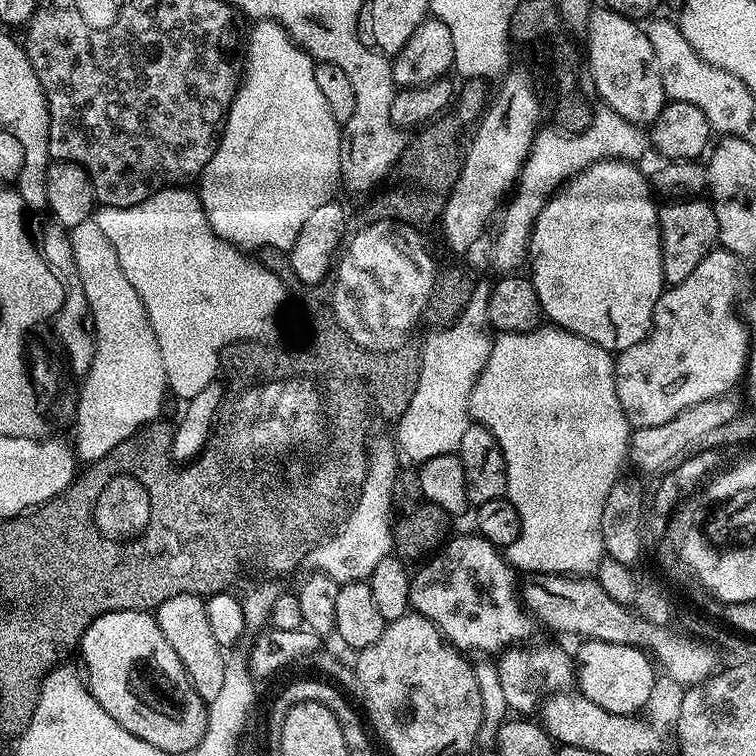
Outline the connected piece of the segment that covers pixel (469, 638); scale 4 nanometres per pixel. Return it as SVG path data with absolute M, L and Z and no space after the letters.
M479 534L471 535L453 535L435 555L425 559L417 567L421 567L417 572L415 569L411 573L410 608L411 611L428 619L453 648L465 654L473 654L472 652L500 654L527 641L524 639L531 634L534 620L522 599L518 584L516 588L517 573L508 563L505 553Z

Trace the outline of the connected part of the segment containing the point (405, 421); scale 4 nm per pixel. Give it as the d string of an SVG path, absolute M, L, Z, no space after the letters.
M477 283L468 305L454 322L438 328L442 330L430 335L421 349L417 388L407 410L396 424L400 448L410 459L416 460L415 463L421 464L438 454L456 452L471 423L469 396L492 349L488 322L489 290L487 283Z

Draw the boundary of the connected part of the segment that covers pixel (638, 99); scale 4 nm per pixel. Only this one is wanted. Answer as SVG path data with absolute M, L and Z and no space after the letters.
M607 6L598 8L589 11L586 25L592 36L590 43L595 85L602 98L606 98L612 110L622 118L637 126L652 126L664 109L666 97L660 75L653 68L655 54L645 29L635 19L613 12Z

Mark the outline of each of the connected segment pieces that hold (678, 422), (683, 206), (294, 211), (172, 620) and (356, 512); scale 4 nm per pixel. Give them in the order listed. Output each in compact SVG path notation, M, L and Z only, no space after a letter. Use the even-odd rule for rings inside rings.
M729 395L716 396L714 399L706 399L700 403L691 404L686 410L680 411L674 418L660 426L650 426L635 429L630 436L629 451L631 455L640 459L641 466L646 470L658 470L664 466L669 467L689 445L696 445L702 441L708 434L724 427L726 424L731 425L740 414L737 402Z
M680 198L659 209L660 249L665 285L681 284L698 270L698 262L717 247L720 227L716 209L704 198ZM705 200L705 201L704 201Z
M259 20L251 25L252 33L247 33L246 44L248 40L248 57L242 60L242 75L236 90L236 97L233 98L232 104L228 107L228 118L224 121L224 131L220 133L220 144L216 152L210 158L210 162L204 167L204 171L198 177L198 195L204 213L208 216L208 225L212 231L220 237L221 240L227 241L240 250L246 248L284 248L291 250L298 234L302 230L302 222L318 210L318 206L329 203L336 192L336 187L341 187L342 177L340 175L340 141L342 139L341 125L336 123L334 114L330 114L330 106L326 106L326 97L322 95L322 90L315 80L316 64L311 56L303 48L293 43L288 37L280 24L272 20Z
M174 594L174 598L166 598L162 606L155 608L154 615L166 642L170 644L174 654L178 654L178 662L182 662L194 691L205 702L218 698L226 667L225 653L220 644L214 642L214 634L210 631L210 618L206 618L205 601L194 594Z
M388 448L371 449L368 457L368 473L364 479L364 485L360 491L360 497L356 499L356 505L352 508L352 512L340 524L339 528L312 551L311 563L316 563L315 567L321 572L325 572L330 578L334 578L338 582L347 582L350 580L367 580L369 574L374 570L374 566L378 566L378 562L382 562L382 558L386 558L393 551L392 543L392 526L393 521L390 517L392 512L392 452Z

